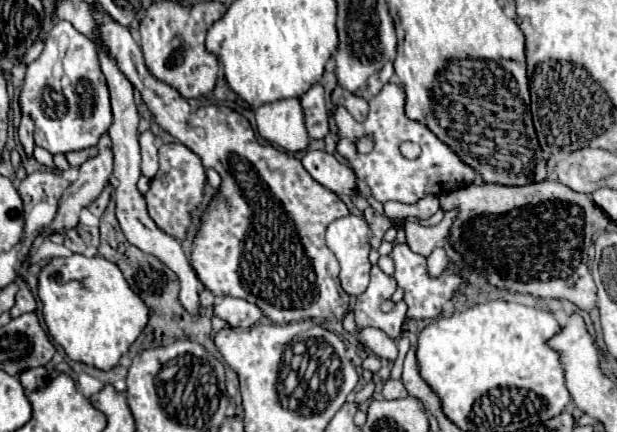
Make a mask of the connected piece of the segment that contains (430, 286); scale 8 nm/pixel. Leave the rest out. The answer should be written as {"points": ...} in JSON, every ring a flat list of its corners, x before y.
{"points":[[395,244,391,250,391,260,395,264,393,278,397,280,397,286,403,288,405,304,407,304,407,320,427,320,427,318,437,318,445,306,453,298,453,294,467,284,467,280,461,276,459,268,455,264,449,264,441,276,433,278,427,272,427,260,421,254,411,252,407,244]]}

